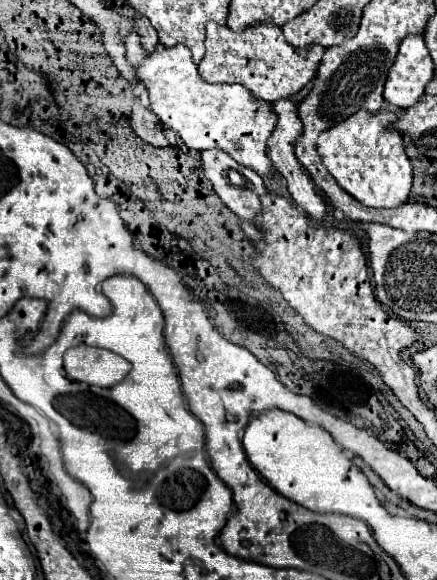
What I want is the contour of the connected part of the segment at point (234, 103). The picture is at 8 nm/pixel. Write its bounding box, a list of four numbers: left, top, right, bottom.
[126,32,276,176]

